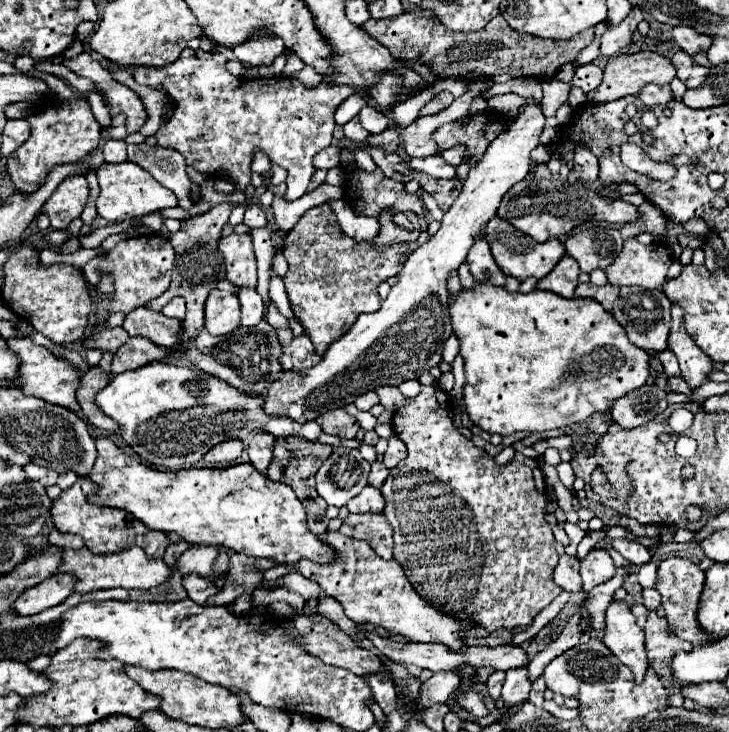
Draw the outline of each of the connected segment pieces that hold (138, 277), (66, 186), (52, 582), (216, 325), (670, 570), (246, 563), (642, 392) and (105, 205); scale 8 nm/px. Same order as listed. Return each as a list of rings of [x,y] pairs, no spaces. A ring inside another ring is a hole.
[[[142,235],[142,237],[132,237],[126,241],[120,241],[106,257],[92,257],[84,271],[84,277],[88,285],[96,291],[96,285],[104,273],[114,275],[114,299],[106,299],[102,295],[96,295],[96,319],[102,319],[110,313],[130,313],[142,305],[146,305],[150,299],[160,297],[168,285],[170,285],[170,275],[174,269],[174,249],[170,241],[162,235]]]
[[[84,175],[66,177],[52,197],[44,203],[42,213],[48,215],[54,229],[66,229],[76,217],[80,217],[88,201],[88,183]]]
[[[52,575],[46,581],[42,581],[36,587],[26,589],[16,603],[12,603],[12,613],[16,615],[34,615],[34,613],[42,613],[54,605],[60,605],[60,601],[64,601],[68,595],[74,593],[76,587],[76,579],[72,575]]]
[[[212,289],[206,299],[206,329],[212,335],[232,333],[240,325],[240,303],[230,291]]]
[[[670,557],[658,565],[658,577],[654,589],[662,595],[662,609],[670,623],[670,629],[676,633],[676,637],[690,641],[692,645],[702,645],[708,639],[696,621],[696,607],[698,607],[698,597],[702,593],[702,587],[704,587],[704,573],[690,559]]]
[[[232,553],[230,557],[230,573],[220,589],[218,595],[214,595],[206,605],[230,605],[234,603],[236,597],[244,593],[252,593],[256,587],[260,587],[262,581],[262,571],[274,567],[274,559],[258,559],[258,557],[248,557],[240,553]]]
[[[642,385],[614,401],[612,419],[624,429],[634,429],[660,415],[666,407],[668,401],[664,389],[658,385]]]
[[[124,161],[120,165],[100,165],[98,171],[98,183],[100,183],[100,197],[96,201],[96,209],[98,215],[108,219],[110,223],[120,223],[124,219],[134,219],[134,217],[142,217],[146,213],[158,211],[158,209],[166,209],[166,207],[178,207],[176,195],[168,189],[164,189],[154,177],[150,177],[148,171],[144,171],[142,167]]]

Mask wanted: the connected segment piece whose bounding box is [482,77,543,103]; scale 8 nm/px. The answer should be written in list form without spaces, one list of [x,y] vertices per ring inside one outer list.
[[[533,77],[514,78],[506,83],[494,83],[489,91],[483,92],[483,97],[488,100],[492,95],[516,93],[522,97],[541,103],[543,93],[539,80]]]

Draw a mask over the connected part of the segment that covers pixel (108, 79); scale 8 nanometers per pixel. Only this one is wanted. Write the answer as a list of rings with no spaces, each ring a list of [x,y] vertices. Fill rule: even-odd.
[[[80,53],[78,57],[74,57],[70,61],[64,61],[64,65],[70,71],[74,71],[76,75],[90,77],[94,83],[98,83],[104,89],[106,101],[108,101],[106,107],[112,115],[112,127],[102,131],[104,139],[112,139],[112,137],[124,139],[126,135],[140,131],[140,127],[148,119],[148,113],[146,113],[146,107],[142,105],[140,97],[132,89],[118,83],[88,53]]]

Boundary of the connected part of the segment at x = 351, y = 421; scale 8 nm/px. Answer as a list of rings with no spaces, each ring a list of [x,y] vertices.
[[[334,409],[316,419],[316,423],[322,427],[328,435],[338,435],[340,439],[356,439],[356,433],[360,429],[360,423],[356,417],[348,415],[344,409]]]

